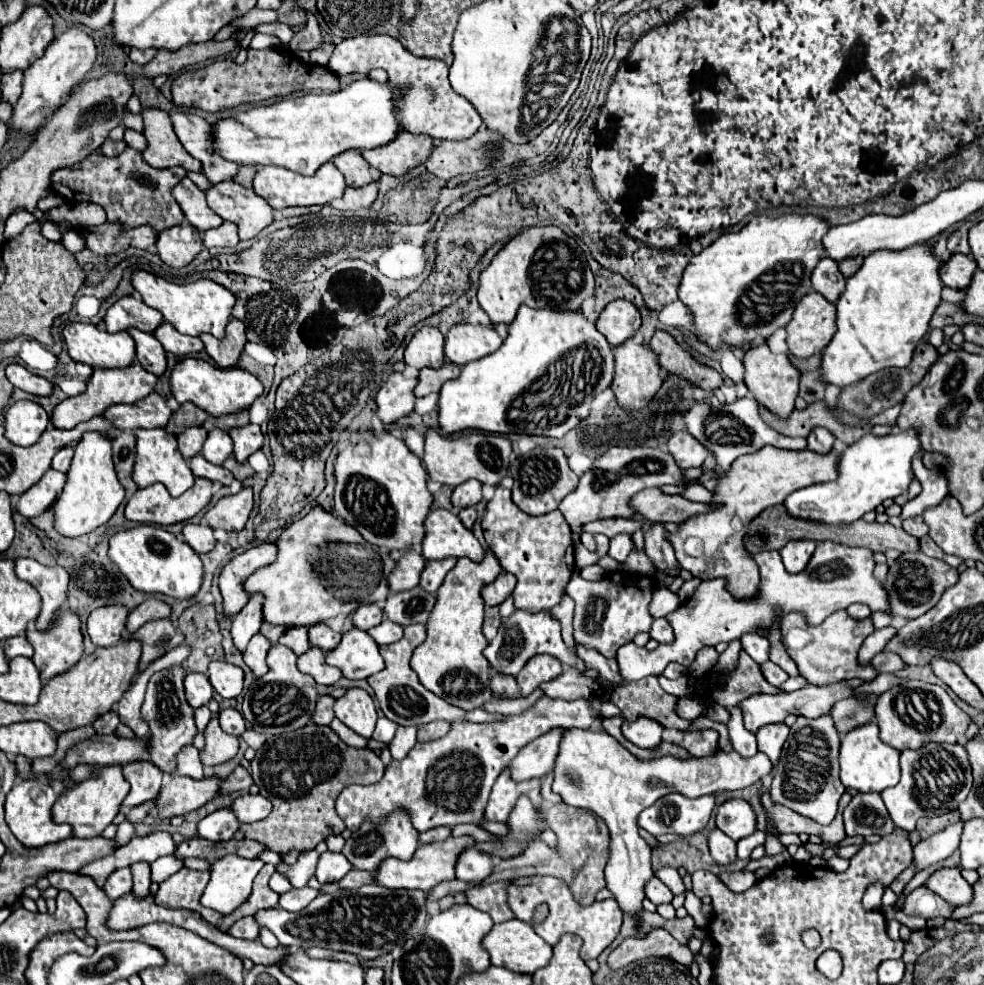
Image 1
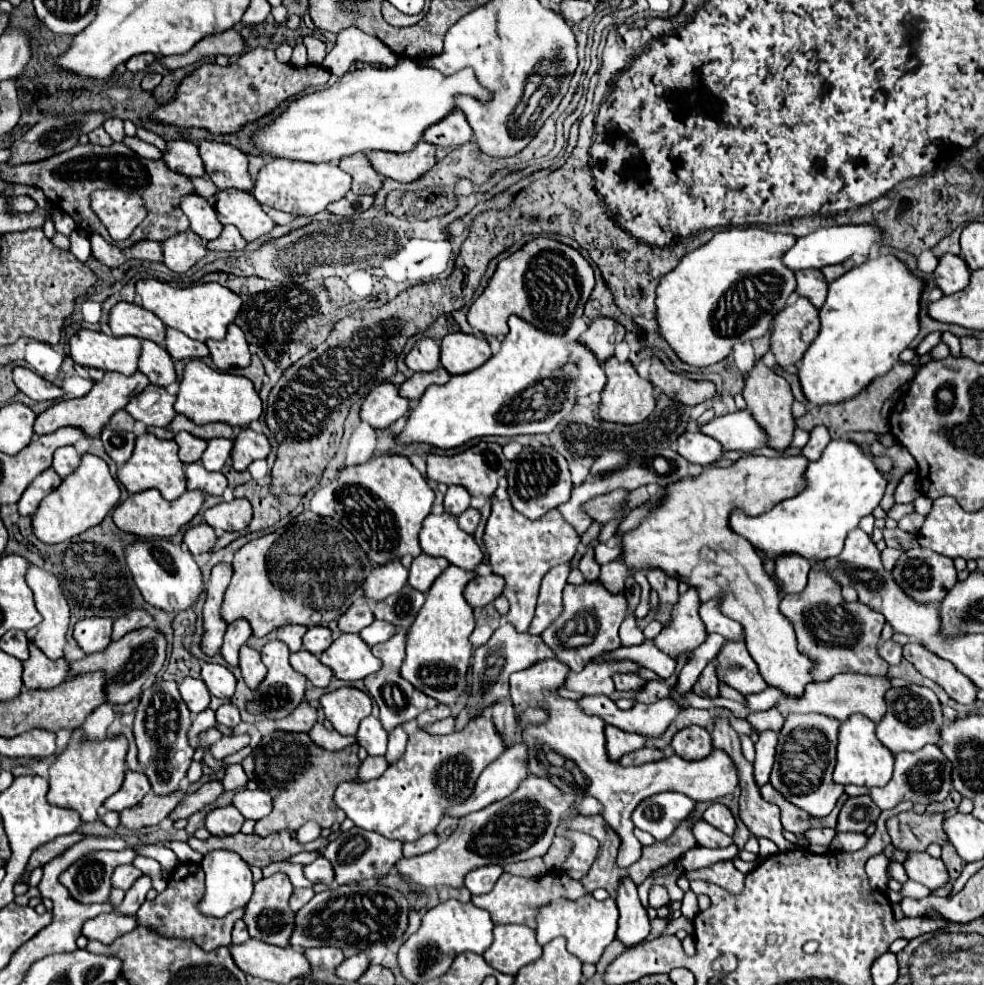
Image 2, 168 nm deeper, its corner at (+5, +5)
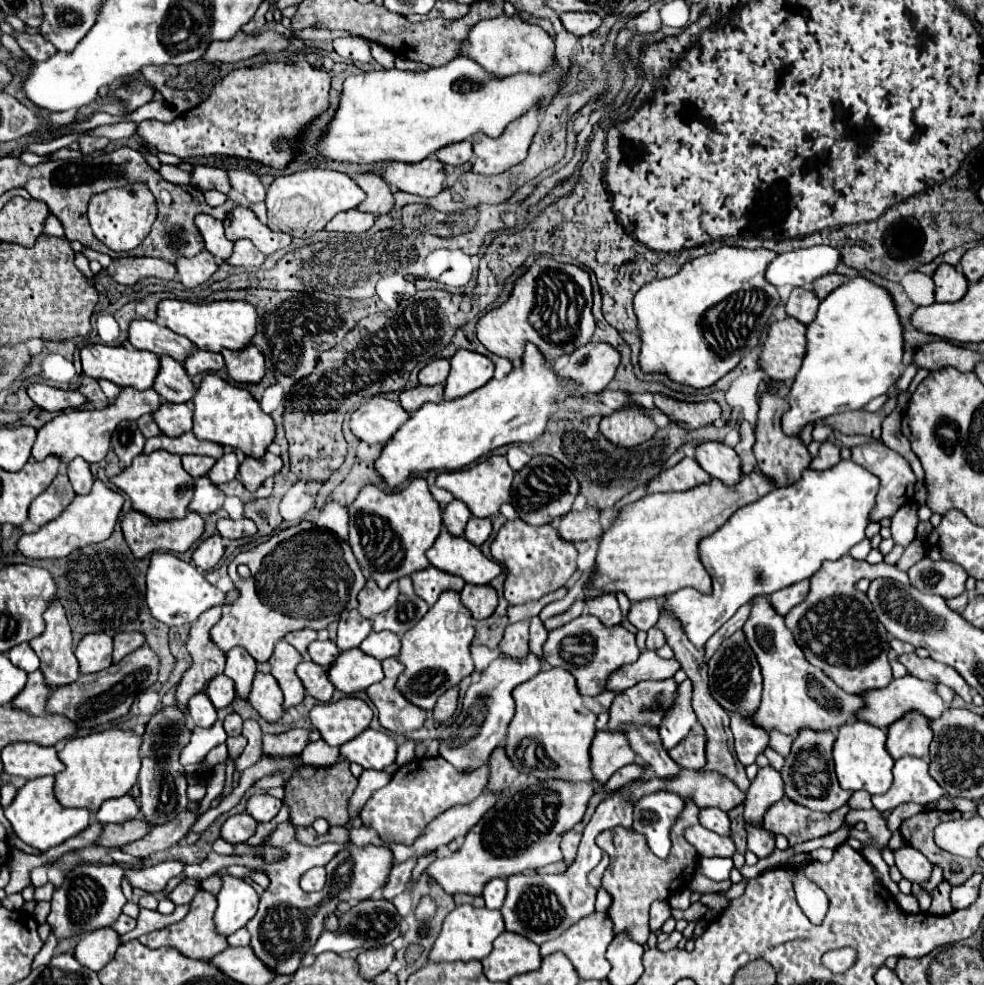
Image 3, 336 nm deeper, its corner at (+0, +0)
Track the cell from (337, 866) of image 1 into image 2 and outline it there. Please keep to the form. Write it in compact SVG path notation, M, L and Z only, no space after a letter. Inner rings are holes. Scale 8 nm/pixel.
M320 856L316 858L312 864L304 866L304 876L310 880L310 882L322 882L322 884L332 884L334 882L334 868L332 864Z

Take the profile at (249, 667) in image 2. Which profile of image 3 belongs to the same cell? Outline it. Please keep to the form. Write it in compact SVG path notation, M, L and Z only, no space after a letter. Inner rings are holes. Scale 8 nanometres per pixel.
M257 673L253 681L253 689L249 693L249 703L261 715L261 719L269 723L279 723L285 709L283 709L283 693L269 673Z

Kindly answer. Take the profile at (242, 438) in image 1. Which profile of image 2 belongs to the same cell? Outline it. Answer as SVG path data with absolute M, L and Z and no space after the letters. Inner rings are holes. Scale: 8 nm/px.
M242 428L234 440L232 466L234 470L246 470L252 460L266 458L268 452L270 452L270 442L264 434L252 428Z

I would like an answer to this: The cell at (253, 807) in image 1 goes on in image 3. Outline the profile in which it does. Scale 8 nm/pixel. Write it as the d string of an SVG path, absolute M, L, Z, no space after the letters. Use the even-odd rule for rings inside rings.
M253 795L247 801L247 813L255 821L259 821L259 823L267 823L267 821L271 821L279 813L281 805L283 803L277 797L271 797L271 795Z

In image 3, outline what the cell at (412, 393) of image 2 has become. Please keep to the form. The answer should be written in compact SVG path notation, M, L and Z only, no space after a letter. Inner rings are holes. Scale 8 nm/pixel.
M417 385L413 389L405 389L401 393L401 407L407 411L407 413L415 413L423 403L441 403L443 401L443 385L433 385L433 387L427 387L427 385Z

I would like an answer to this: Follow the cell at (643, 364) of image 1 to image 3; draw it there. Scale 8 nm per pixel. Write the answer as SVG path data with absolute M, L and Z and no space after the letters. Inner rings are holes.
M623 409L603 417L599 431L613 445L633 449L643 441L649 441L657 433L657 427L647 411L643 413L643 409Z

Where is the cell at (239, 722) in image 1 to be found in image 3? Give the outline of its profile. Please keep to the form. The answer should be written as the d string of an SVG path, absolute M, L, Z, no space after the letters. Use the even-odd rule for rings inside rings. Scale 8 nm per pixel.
M231 713L225 717L223 721L225 725L225 731L229 737L235 737L235 735L241 735L241 725L243 725L243 719L237 715L237 713Z

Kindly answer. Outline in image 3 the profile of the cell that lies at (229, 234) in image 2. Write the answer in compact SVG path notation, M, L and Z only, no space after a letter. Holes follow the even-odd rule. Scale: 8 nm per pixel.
M239 239L235 241L235 249L233 255L229 257L229 265L235 267L261 267L265 261L265 255L259 253L259 249L255 249L255 245L247 239Z

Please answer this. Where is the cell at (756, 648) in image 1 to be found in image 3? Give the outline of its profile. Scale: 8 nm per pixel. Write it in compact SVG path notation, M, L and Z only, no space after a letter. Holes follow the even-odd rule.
M839 461L833 469L827 471L807 469L801 481L787 489L773 489L759 501L741 507L735 517L731 517L717 533L699 541L699 559L713 579L711 593L705 595L692 588L683 588L677 593L667 595L661 609L679 619L683 631L695 647L705 647L707 639L727 619L731 619L741 605L761 593L771 595L773 591L779 591L787 585L809 579L821 567L823 561L837 561L839 557L847 555L853 545L863 541L865 527L869 523L869 511L875 505L877 489L879 479L861 465L855 465L853 461Z

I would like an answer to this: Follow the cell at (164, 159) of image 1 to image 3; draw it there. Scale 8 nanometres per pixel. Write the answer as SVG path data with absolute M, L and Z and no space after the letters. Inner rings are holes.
M203 165L195 167L193 173L191 173L191 185L201 189L201 191L215 189L215 191L221 191L225 195L229 195L229 191L231 191L227 171L217 169L217 167L203 167Z

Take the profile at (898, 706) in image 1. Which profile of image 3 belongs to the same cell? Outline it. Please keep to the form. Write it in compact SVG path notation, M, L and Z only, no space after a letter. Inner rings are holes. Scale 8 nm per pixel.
M911 711L887 729L887 753L893 759L903 755L927 757L933 733L929 729L929 719Z

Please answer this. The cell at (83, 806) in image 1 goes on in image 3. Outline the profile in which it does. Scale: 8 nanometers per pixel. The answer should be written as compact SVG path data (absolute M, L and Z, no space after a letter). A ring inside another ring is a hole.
M107 729L87 737L69 739L65 749L59 753L59 759L67 769L55 777L55 795L59 803L65 807L87 807L91 813L95 813L103 801L127 795L135 785L141 767L139 747L141 737L133 731L121 729Z

